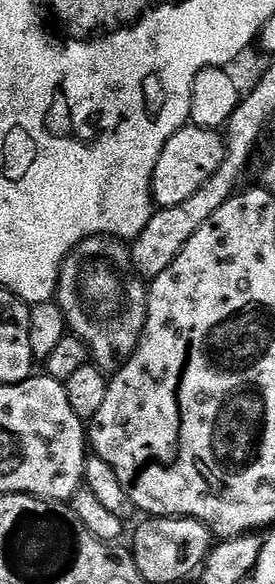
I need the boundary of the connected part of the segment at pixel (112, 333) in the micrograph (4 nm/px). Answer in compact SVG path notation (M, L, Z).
M88 236L82 244L76 244L61 263L55 303L62 310L66 329L86 345L92 363L105 374L118 372L131 354L135 354L147 318L148 301L146 281L133 269L131 248L124 240L111 236Z

